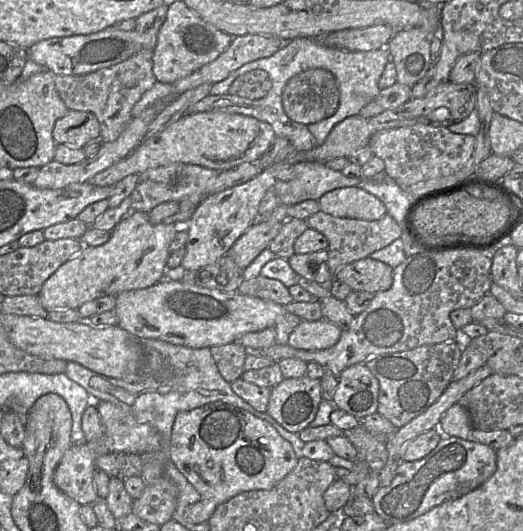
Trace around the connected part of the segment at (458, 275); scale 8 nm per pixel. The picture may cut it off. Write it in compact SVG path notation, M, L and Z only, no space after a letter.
M469 248L465 250L426 250L422 254L407 257L393 268L390 289L375 293L368 307L354 316L350 326L342 330L339 341L322 350L302 350L288 344L275 344L267 348L249 350L278 362L285 358L314 361L333 373L337 378L347 367L363 364L373 356L411 350L424 345L443 342L461 343L450 313L461 308L472 308L490 293L492 285L491 250Z

